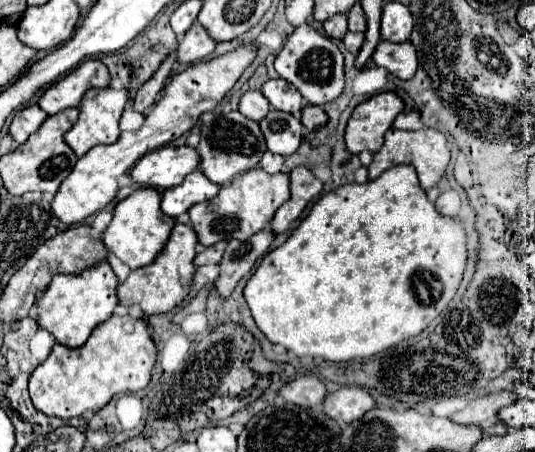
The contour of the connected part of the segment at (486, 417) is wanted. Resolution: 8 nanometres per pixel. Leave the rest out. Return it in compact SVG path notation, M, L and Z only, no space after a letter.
M514 391L490 393L482 399L470 401L464 409L450 415L450 419L458 425L476 425L486 435L504 435L508 429L498 421L498 411L510 403L514 403L518 395Z

